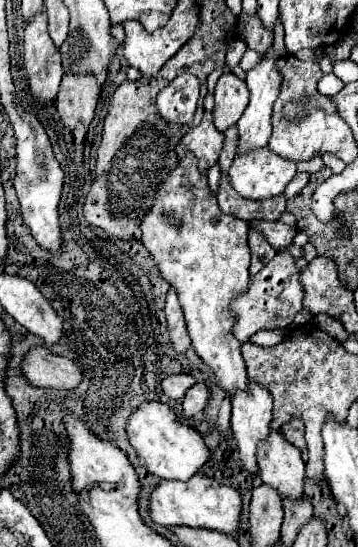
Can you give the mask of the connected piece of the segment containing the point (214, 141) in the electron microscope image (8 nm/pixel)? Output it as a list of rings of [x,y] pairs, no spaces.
[[[211,113],[203,115],[203,121],[199,127],[191,129],[177,145],[177,155],[185,157],[185,151],[193,153],[199,161],[199,171],[205,175],[219,159],[219,153],[223,149],[225,135],[219,133],[213,125]]]

